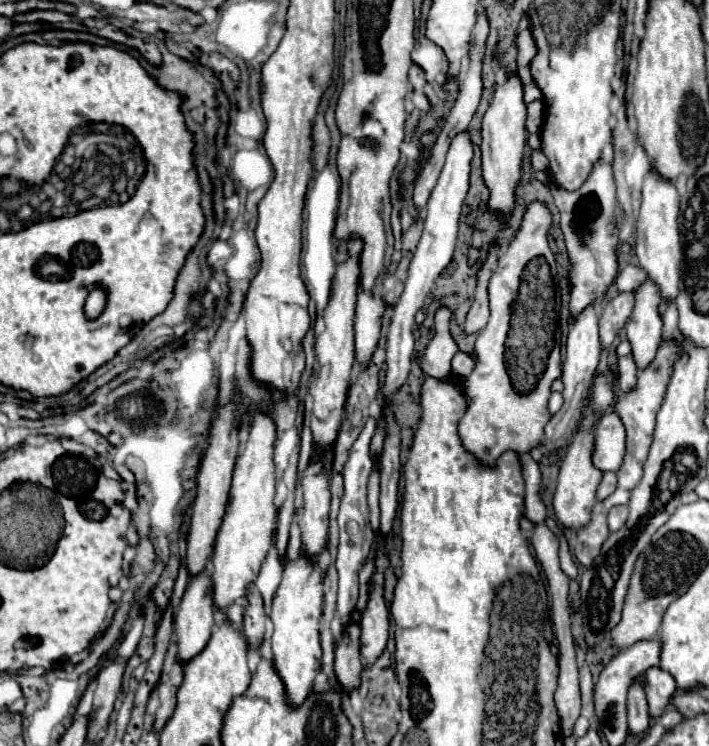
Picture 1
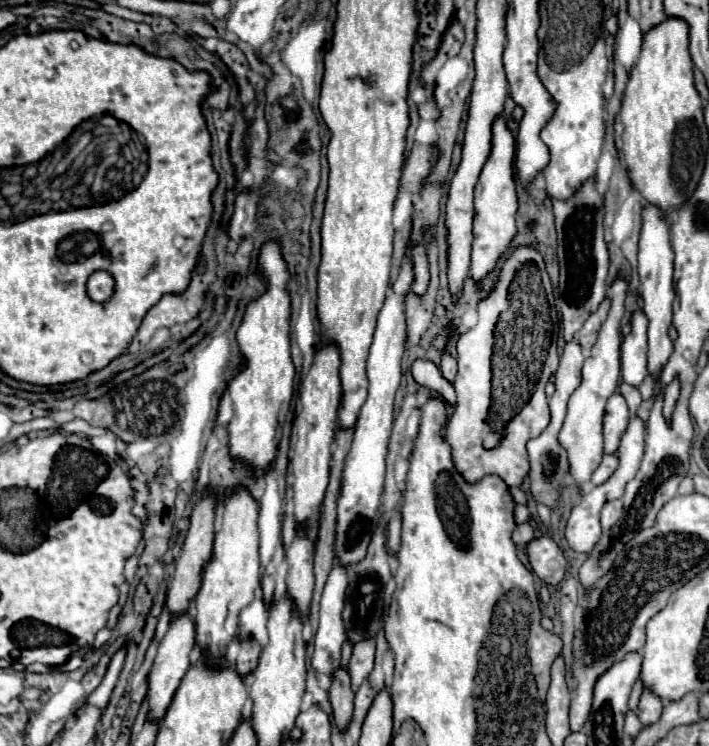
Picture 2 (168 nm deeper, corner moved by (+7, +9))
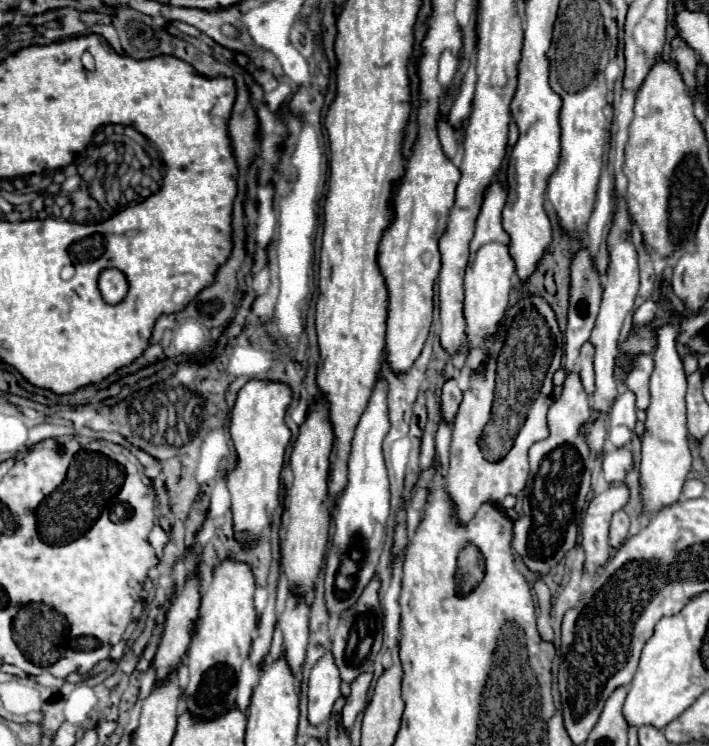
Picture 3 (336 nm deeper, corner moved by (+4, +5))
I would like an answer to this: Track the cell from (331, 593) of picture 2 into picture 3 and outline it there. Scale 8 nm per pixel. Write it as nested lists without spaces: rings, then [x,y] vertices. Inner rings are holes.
[[[328,650],[310,672],[308,686],[308,720],[310,724],[322,724],[328,720],[336,698],[340,696],[340,670],[334,662],[332,652]]]

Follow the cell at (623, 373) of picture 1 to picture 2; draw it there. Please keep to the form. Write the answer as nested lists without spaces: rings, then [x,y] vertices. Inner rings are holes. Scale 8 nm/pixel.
[[[621,382],[621,386],[619,386],[619,392],[625,396],[625,400],[627,400],[627,404],[629,404],[629,410],[631,410],[631,414],[637,414],[639,406],[641,406],[641,394],[639,394],[639,390],[637,390],[635,386],[629,386],[629,384]]]

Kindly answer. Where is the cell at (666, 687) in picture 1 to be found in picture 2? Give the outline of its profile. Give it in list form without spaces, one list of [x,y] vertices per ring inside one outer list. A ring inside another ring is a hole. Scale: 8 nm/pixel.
[[[645,690],[645,692],[641,694],[641,700],[639,700],[639,712],[637,712],[639,722],[641,722],[643,726],[655,724],[655,722],[659,720],[661,712],[663,712],[663,702],[661,702],[657,696],[653,696],[649,690]]]

